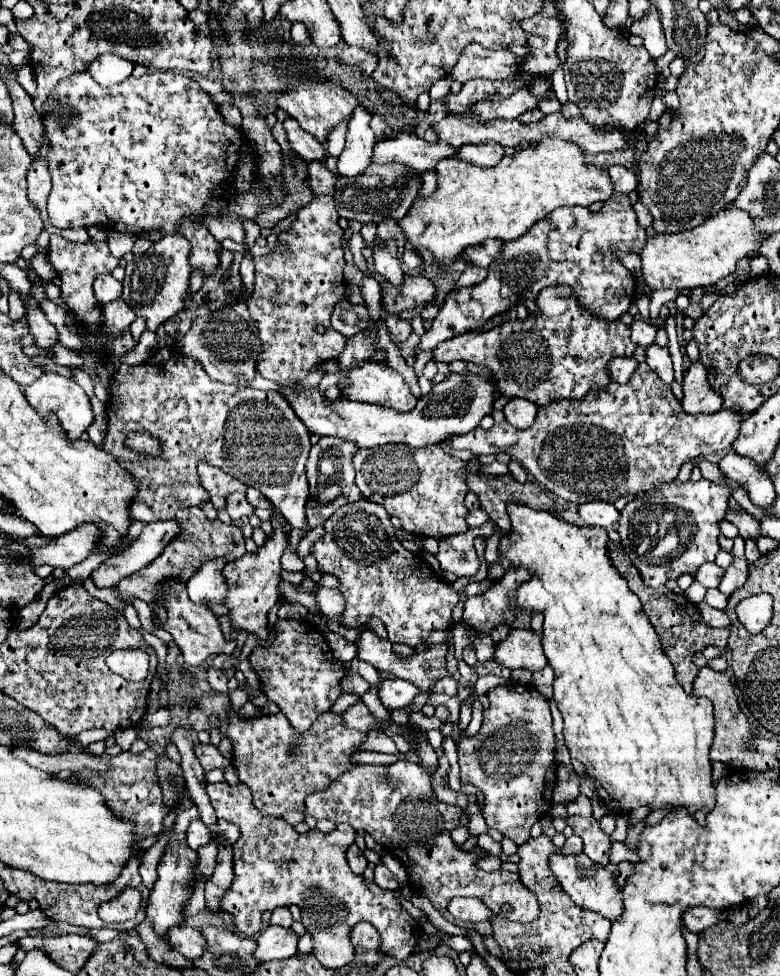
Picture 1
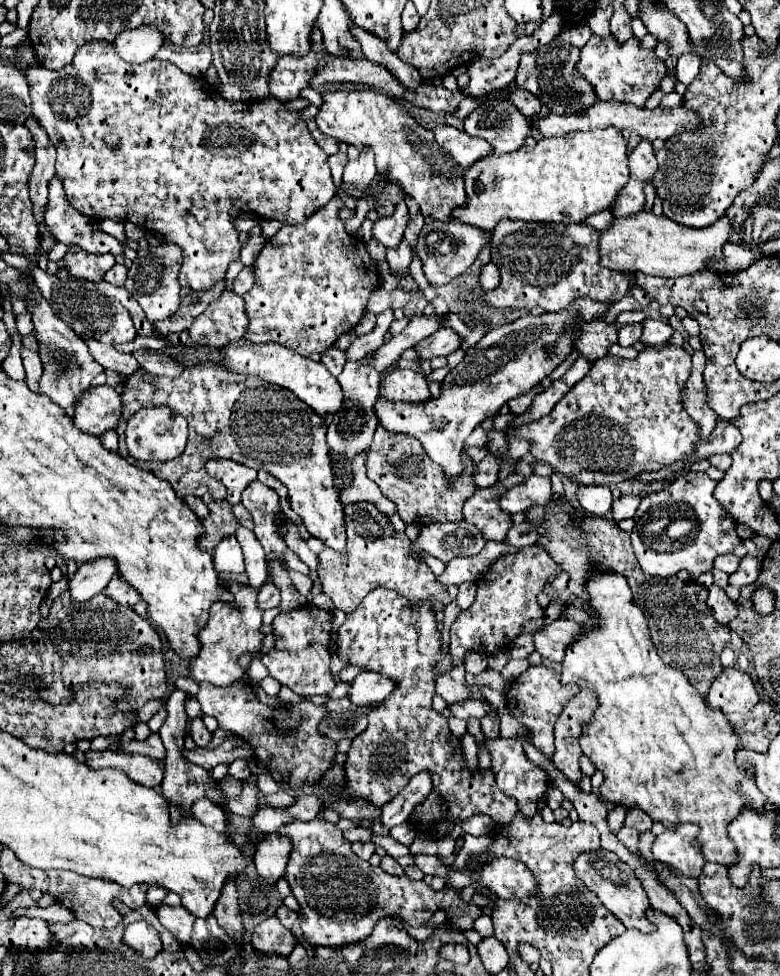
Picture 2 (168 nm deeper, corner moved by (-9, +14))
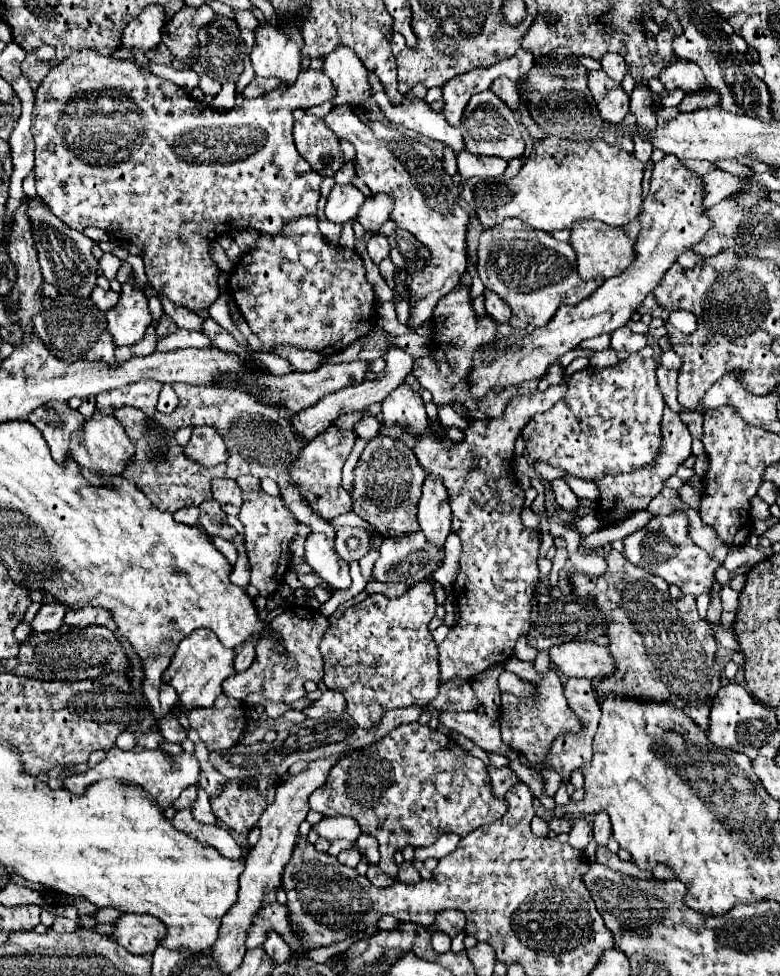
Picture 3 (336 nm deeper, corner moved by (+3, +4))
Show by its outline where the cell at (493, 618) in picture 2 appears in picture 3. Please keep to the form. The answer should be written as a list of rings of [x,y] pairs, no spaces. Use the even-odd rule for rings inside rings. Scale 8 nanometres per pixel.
[[[576,358],[564,368],[562,382],[546,392],[514,396],[500,418],[476,420],[466,430],[466,440],[456,442],[452,450],[444,450],[430,434],[428,416],[422,398],[408,384],[398,386],[382,400],[382,420],[386,426],[404,426],[408,432],[422,434],[414,454],[424,470],[444,478],[450,496],[452,514],[462,522],[458,536],[462,540],[460,572],[454,582],[454,596],[460,610],[458,624],[438,644],[440,682],[450,678],[466,678],[484,672],[490,666],[504,664],[514,654],[516,642],[530,628],[530,608],[538,584],[538,532],[528,530],[520,522],[524,492],[512,470],[514,442],[528,420],[538,412],[548,412],[564,394],[566,380],[586,368],[588,358]]]

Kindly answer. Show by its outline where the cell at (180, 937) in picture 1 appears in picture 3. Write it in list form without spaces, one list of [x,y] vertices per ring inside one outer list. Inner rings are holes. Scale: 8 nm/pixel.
[[[142,914],[122,916],[114,930],[116,942],[132,954],[152,954],[158,946],[158,940],[162,940],[164,934],[166,928],[162,928],[160,920]]]

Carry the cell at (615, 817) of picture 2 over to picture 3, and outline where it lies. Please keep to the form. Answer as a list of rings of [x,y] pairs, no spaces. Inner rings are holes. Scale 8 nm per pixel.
[[[600,812],[598,816],[594,816],[594,822],[592,822],[592,842],[586,846],[584,854],[588,858],[588,862],[596,862],[596,850],[606,846],[608,840],[610,840],[610,834],[612,834],[612,828],[610,828],[610,820],[604,812]]]

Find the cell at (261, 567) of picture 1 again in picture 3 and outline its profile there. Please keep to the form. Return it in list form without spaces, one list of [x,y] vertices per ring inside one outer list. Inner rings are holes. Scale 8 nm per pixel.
[[[198,628],[194,630],[188,638],[184,638],[166,670],[166,682],[174,686],[174,690],[178,692],[178,706],[184,710],[190,708],[206,708],[212,706],[214,700],[222,694],[222,682],[236,674],[234,670],[234,656],[236,652],[226,648],[218,636],[214,636],[214,632],[206,630],[206,628]]]

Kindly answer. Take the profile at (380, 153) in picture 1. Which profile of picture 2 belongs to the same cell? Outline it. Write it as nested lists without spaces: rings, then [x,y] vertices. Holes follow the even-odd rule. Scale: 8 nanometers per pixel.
[[[438,126],[434,130],[434,136],[438,138],[438,144],[450,152],[462,168],[468,168],[480,158],[492,154],[492,146],[486,140],[470,138],[466,132],[460,132],[452,126]]]

